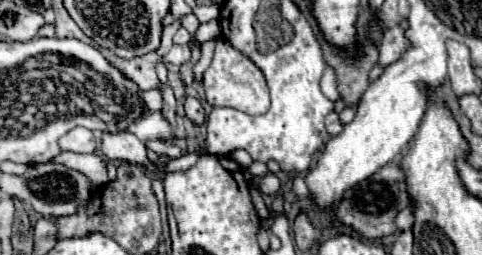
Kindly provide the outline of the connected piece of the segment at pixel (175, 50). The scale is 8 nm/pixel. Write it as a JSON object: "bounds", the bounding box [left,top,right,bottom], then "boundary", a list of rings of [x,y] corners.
{"bounds":[162,45,190,65],"boundary":[[[172,45],[172,49],[162,57],[164,63],[182,65],[190,59],[190,45]]]}

